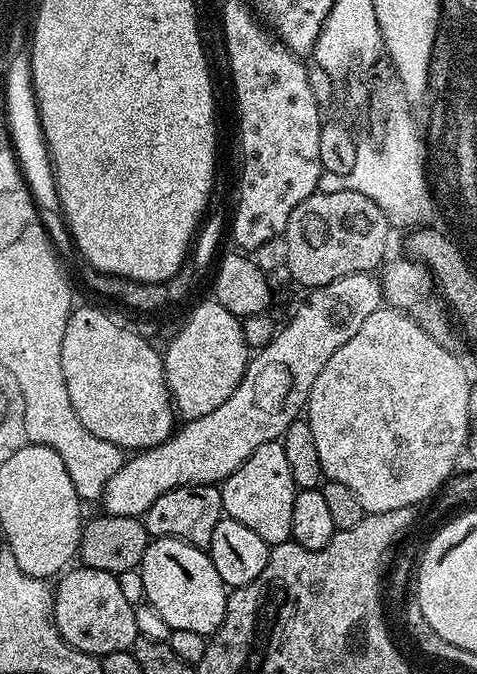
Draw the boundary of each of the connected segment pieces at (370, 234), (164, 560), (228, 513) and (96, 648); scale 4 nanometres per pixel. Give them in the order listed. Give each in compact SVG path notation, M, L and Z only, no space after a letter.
M316 191L306 202L294 206L294 214L290 214L290 222L286 222L282 243L288 272L304 290L326 286L326 282L346 278L346 274L372 272L385 263L388 231L386 214L382 214L366 194Z
M157 536L149 539L138 565L139 572L140 584L144 587L144 596L148 599L149 606L168 623L169 629L194 630L194 634L202 634L205 638L211 637L220 629L226 614L229 589L222 582L218 570L214 570L212 557L205 549L195 548L193 544L178 538Z
M271 440L234 474L230 474L219 485L222 506L224 507L223 515L234 522L242 522L242 526L247 526L249 530L254 530L258 538L262 538L268 545L286 544L292 540L292 523L294 522L294 498L297 494L294 474L290 474L290 466L286 459L286 450L280 440Z
M76 566L55 581L52 622L60 632L60 639L97 658L131 649L138 637L136 612L116 580L119 579L113 573Z

